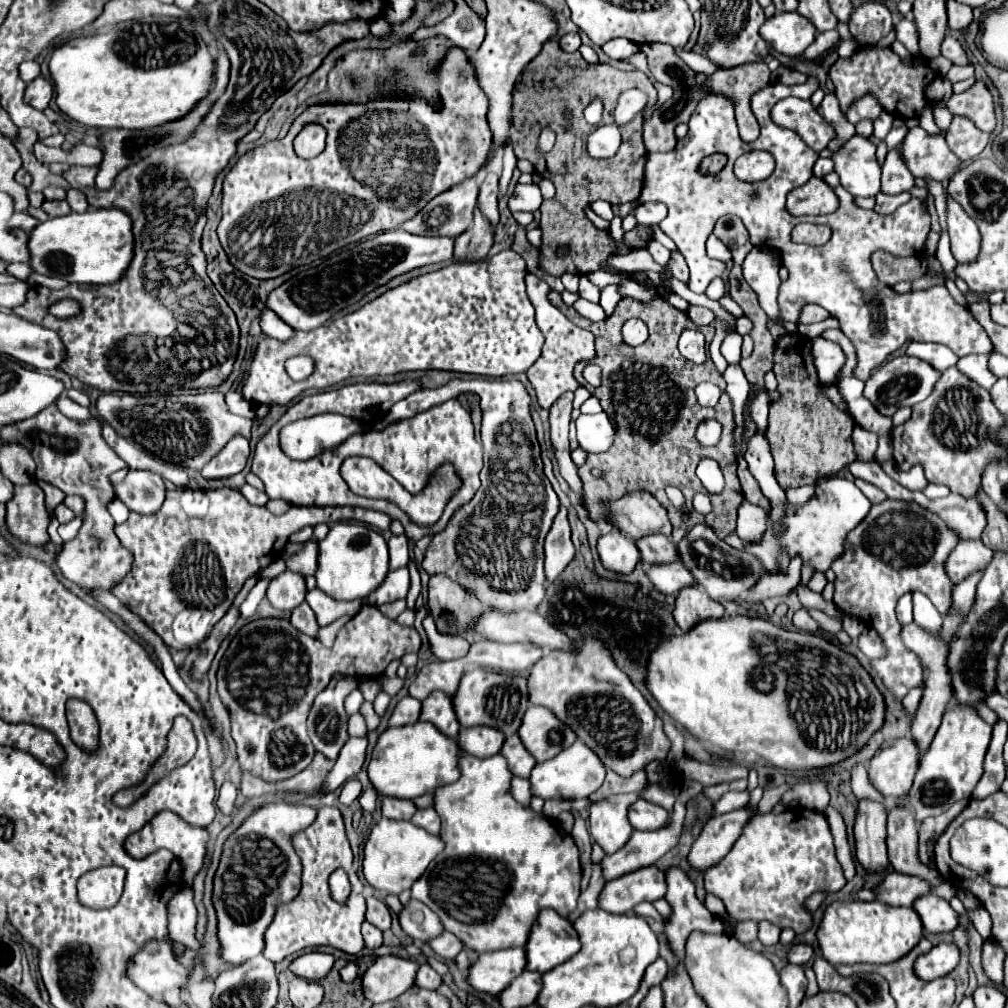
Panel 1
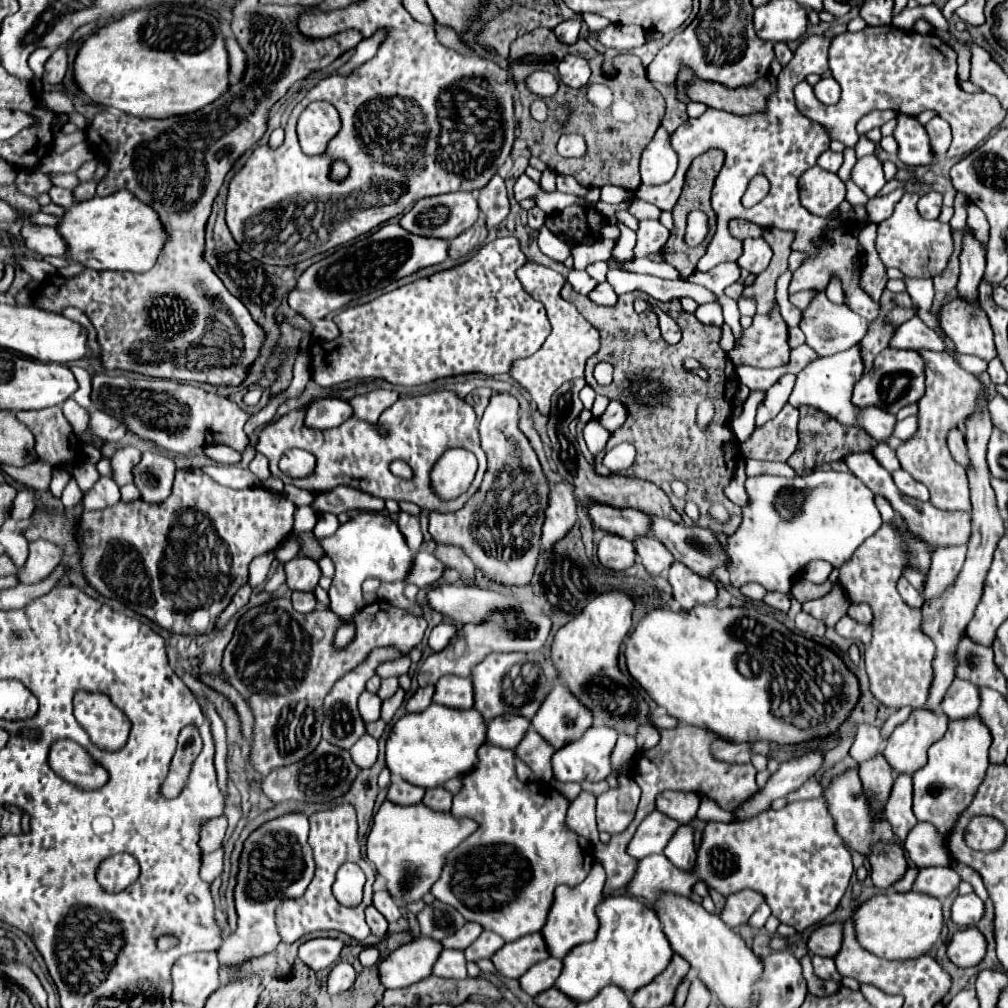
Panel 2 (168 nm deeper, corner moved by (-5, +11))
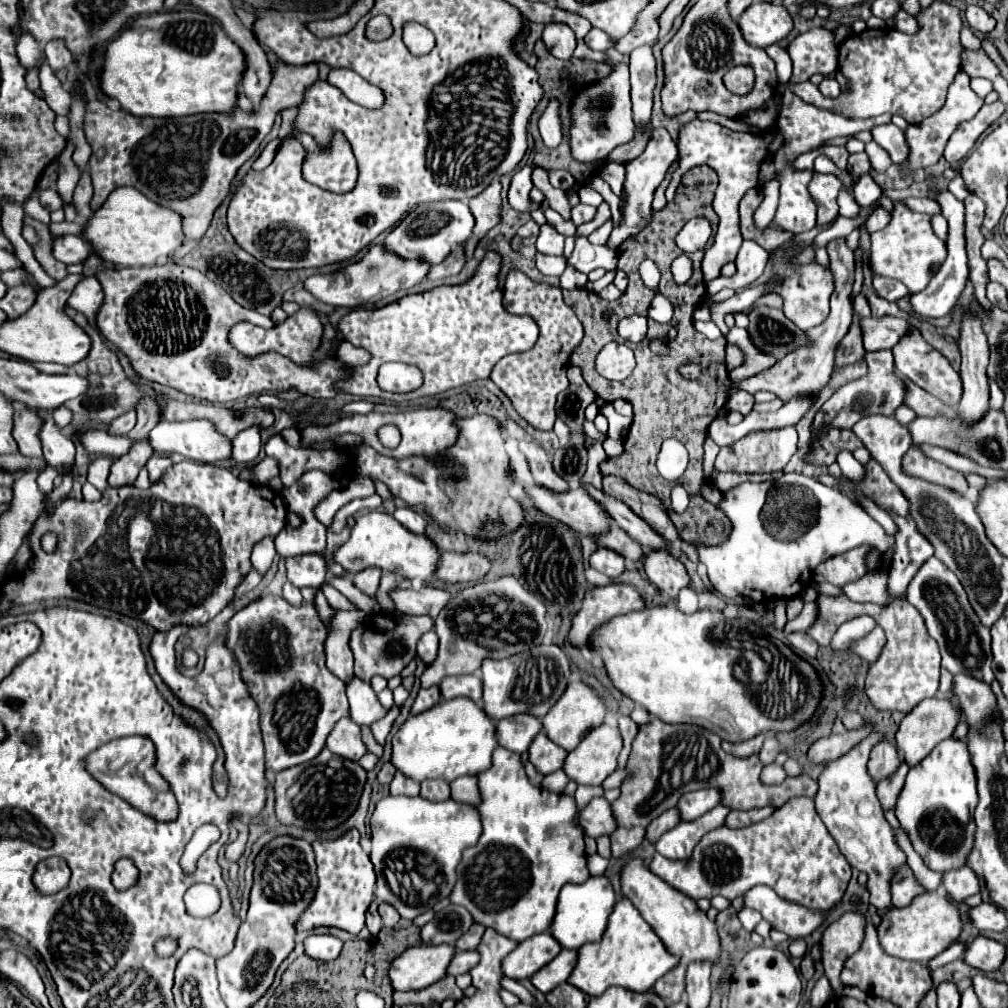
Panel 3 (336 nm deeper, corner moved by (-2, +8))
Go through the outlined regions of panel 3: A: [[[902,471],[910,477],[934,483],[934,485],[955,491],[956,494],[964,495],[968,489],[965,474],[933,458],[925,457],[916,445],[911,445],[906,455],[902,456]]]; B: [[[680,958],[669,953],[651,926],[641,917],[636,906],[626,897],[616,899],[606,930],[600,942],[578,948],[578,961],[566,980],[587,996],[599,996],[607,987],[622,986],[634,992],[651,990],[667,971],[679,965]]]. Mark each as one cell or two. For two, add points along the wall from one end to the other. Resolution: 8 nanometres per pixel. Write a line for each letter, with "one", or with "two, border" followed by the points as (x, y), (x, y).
A: one
B: one

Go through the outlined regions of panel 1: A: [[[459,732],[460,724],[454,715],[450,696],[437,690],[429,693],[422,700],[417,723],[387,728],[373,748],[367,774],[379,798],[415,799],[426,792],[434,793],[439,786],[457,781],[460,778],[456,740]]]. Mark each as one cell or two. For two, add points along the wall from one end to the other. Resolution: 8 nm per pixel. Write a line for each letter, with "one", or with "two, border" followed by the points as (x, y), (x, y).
A: two, border (419, 721), (432, 723), (447, 737), (455, 739)

